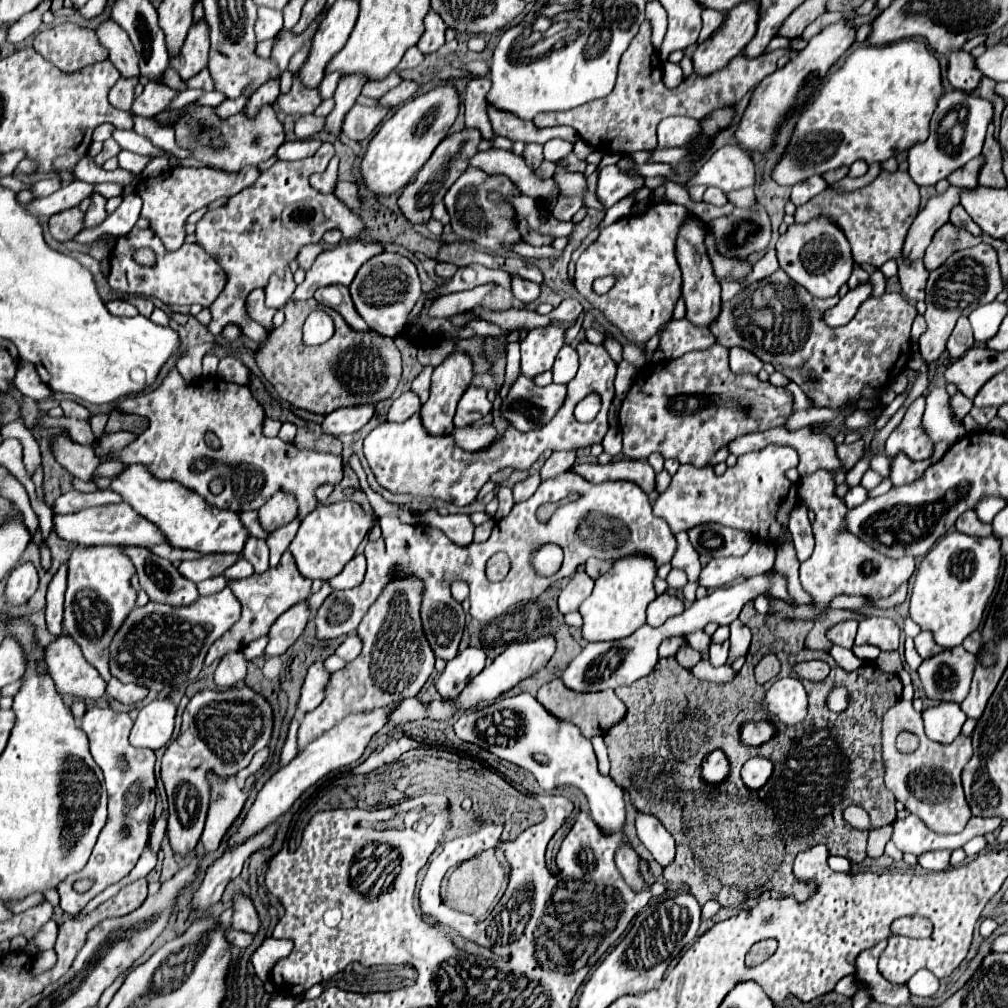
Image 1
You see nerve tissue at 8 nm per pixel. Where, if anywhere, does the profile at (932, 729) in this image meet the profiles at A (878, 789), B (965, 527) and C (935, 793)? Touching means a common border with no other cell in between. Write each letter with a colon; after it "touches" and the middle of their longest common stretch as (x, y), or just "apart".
A: apart
B: apart
C: touches (940, 742)

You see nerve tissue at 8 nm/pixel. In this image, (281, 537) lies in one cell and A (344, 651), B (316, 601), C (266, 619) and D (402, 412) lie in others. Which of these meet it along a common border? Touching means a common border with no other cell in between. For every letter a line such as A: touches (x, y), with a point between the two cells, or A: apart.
A: apart
B: apart
C: touches (280, 558)
D: apart

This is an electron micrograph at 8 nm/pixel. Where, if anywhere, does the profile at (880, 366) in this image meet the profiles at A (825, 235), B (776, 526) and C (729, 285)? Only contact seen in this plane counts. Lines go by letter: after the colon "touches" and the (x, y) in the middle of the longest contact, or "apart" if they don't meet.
A: touches (804, 287)
B: apart
C: touches (732, 297)

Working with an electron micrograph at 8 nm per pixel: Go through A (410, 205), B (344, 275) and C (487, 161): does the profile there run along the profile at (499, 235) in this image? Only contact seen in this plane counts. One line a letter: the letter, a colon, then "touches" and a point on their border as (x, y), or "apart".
A: touches (453, 182)
B: apart
C: touches (497, 174)

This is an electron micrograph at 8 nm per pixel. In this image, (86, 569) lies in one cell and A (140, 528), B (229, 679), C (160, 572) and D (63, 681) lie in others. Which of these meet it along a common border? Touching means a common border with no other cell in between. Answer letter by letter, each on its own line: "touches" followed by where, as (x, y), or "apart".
A: touches (101, 544)
B: apart
C: touches (130, 559)
D: touches (86, 659)

